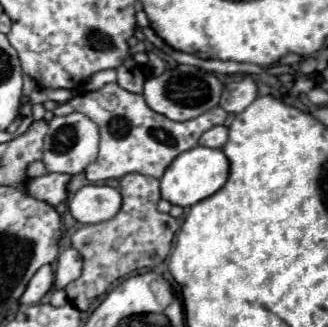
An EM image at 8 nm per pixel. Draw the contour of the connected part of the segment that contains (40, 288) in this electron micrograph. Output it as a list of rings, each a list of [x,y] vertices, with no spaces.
[[[42,265],[36,271],[36,275],[30,279],[30,283],[28,283],[28,287],[26,287],[26,291],[24,291],[20,301],[26,306],[32,305],[32,303],[39,303],[44,295],[50,291],[53,283],[54,271],[52,271],[52,267],[50,265]]]

